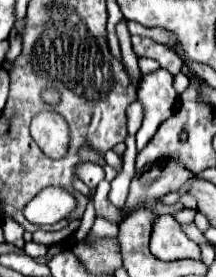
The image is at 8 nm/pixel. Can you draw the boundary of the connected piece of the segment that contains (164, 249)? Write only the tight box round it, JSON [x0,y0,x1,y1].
[150,215,200,259]

